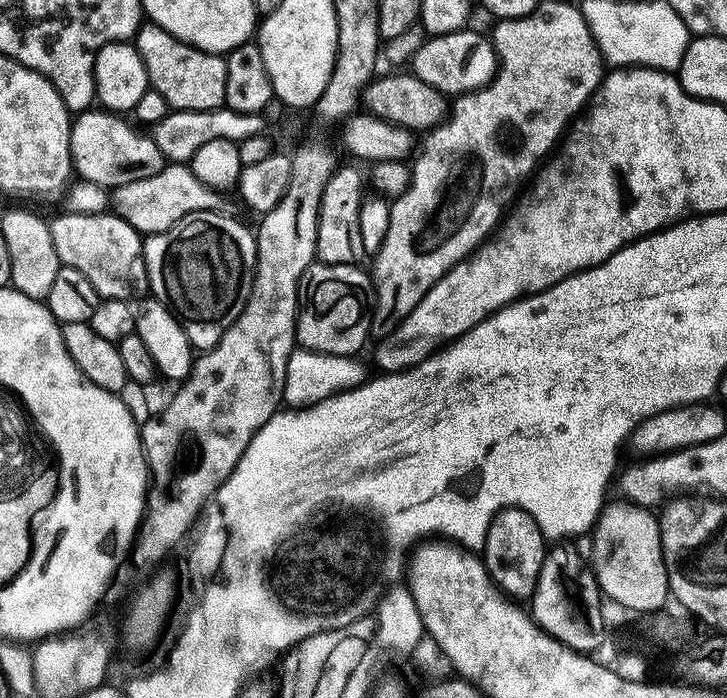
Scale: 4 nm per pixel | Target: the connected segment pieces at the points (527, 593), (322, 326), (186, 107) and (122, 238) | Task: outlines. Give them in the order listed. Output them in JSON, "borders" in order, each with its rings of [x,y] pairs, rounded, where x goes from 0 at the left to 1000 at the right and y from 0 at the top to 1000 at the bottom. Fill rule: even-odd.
{"borders":[[[[693,728],[682,735],[663,787],[666,811],[682,841],[700,857],[730,855],[737,830],[748,809],[751,769],[743,764],[740,748],[715,728]]],[[[431,375],[415,393],[407,423],[407,490],[414,500],[450,510],[490,510],[494,499],[509,487],[512,444],[517,415],[512,397],[499,383],[487,378],[442,378]]],[[[208,32],[194,33],[184,62],[201,95],[208,130],[223,135],[232,156],[260,160],[309,153],[311,85],[307,79],[279,74],[276,69],[239,54],[239,49]]],[[[149,301],[135,307],[89,302],[87,308],[70,311],[66,322],[69,341],[74,341],[74,358],[80,358],[87,383],[118,393],[118,404],[124,404],[124,410],[146,430],[180,431],[182,424],[197,426],[205,417],[198,345],[184,324]]]]}

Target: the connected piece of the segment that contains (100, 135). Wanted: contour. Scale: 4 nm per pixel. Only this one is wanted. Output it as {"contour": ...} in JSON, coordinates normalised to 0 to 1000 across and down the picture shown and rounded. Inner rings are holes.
{"contour":[[[122,158],[120,160],[111,160],[99,173],[99,191],[96,192],[96,221],[99,222],[99,239],[103,251],[113,258],[122,258],[124,261],[135,261],[135,266],[147,269],[150,272],[168,266],[173,261],[190,261],[190,255],[206,255],[206,249],[217,249],[217,244],[223,244],[227,238],[227,226],[217,215],[217,209],[209,202],[208,193],[199,192],[198,195],[193,189],[186,189],[179,179],[175,178],[175,170],[166,169],[164,165],[155,163],[147,158]]]}

